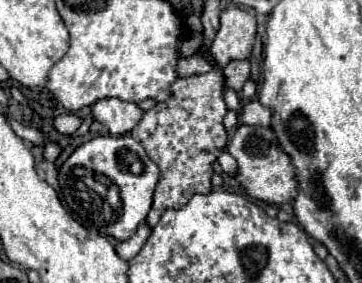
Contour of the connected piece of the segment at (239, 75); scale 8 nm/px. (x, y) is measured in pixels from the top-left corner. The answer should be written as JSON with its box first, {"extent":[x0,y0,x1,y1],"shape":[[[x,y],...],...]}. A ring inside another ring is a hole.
{"extent":[223,60,249,92],"shape":[[[233,60],[223,68],[225,84],[231,86],[235,92],[243,90],[243,84],[249,78],[249,62],[247,60]]]}

